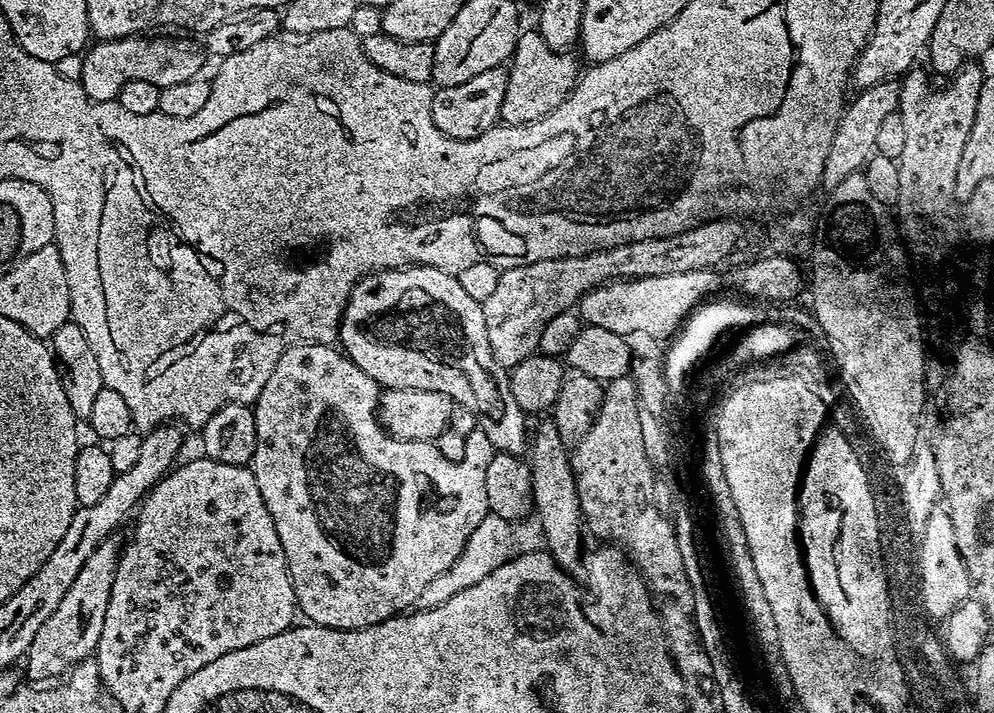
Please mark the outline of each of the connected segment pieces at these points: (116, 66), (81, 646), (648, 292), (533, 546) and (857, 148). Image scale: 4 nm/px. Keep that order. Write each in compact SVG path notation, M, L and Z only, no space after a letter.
M139 35L97 41L85 51L78 79L88 100L93 103L115 100L118 90L128 81L151 82L162 89L197 79L201 75L206 58L197 43L195 45L182 38L146 37Z
M116 534L107 536L98 550L86 558L70 590L66 590L62 602L58 602L58 610L54 610L54 614L42 622L38 634L34 634L34 642L30 642L26 657L26 676L32 679L29 681L55 681L95 653L98 638L102 638L102 625L106 623L106 606L110 606L110 590L114 586L114 574L118 570L122 551L122 540L118 537Z
M719 271L687 272L686 274L668 274L658 278L641 280L614 280L592 288L583 296L578 305L578 315L585 325L602 326L625 338L649 336L652 340L667 341L675 337L680 323L723 286L724 280Z
M490 514L486 518L482 518L478 530L474 530L474 534L470 534L470 538L466 542L462 554L458 554L454 566L450 566L450 570L446 570L446 574L438 574L438 578L434 578L434 582L430 582L430 586L426 586L426 590L422 590L419 607L425 609L442 606L442 602L447 602L449 598L454 598L454 594L462 594L462 590L467 590L469 586L482 582L482 578L494 574L494 570L498 570L498 566L506 566L506 562L510 562L515 556L539 552L544 547L544 531L540 528L539 519L525 518L511 521Z
M892 78L859 89L855 94L857 96L853 100L851 97L844 105L844 113L838 118L834 138L830 141L830 150L826 153L822 184L828 190L838 186L842 178L848 178L850 174L863 169L876 151L878 133L886 114L897 111L900 106L900 86Z

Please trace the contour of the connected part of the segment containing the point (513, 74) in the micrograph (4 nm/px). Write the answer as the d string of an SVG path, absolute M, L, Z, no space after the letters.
M521 31L516 49L507 65L508 85L500 106L500 120L505 124L534 122L554 110L572 93L578 79L576 60L567 51L555 52L542 42L539 31Z

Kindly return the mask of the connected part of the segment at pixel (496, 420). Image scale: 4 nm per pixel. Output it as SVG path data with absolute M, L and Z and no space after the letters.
M413 264L407 268L386 268L382 272L369 272L367 276L361 276L358 283L352 287L352 292L349 294L344 307L344 316L340 320L338 344L344 355L354 362L354 366L358 366L358 370L366 370L366 374L370 374L370 378L374 378L374 382L380 385L381 389L434 390L438 394L446 394L451 398L453 405L465 408L474 414L478 431L486 438L490 438L492 447L496 452L523 457L529 451L530 424L528 428L527 422L524 421L527 420L526 413L522 411L518 406L518 401L514 399L514 390L510 390L509 369L503 368L490 350L490 342L486 338L486 318L484 317L483 303L470 298L470 294L466 294L466 290L462 290L462 282L458 282L455 274L443 272L425 264Z

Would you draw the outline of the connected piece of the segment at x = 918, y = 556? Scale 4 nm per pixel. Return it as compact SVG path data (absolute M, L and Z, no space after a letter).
M937 506L927 519L926 530L918 538L918 547L914 552L915 571L918 573L918 596L924 603L924 612L933 616L936 622L942 622L963 600L973 595L972 579L958 554L958 542L954 542L954 522L943 507Z

